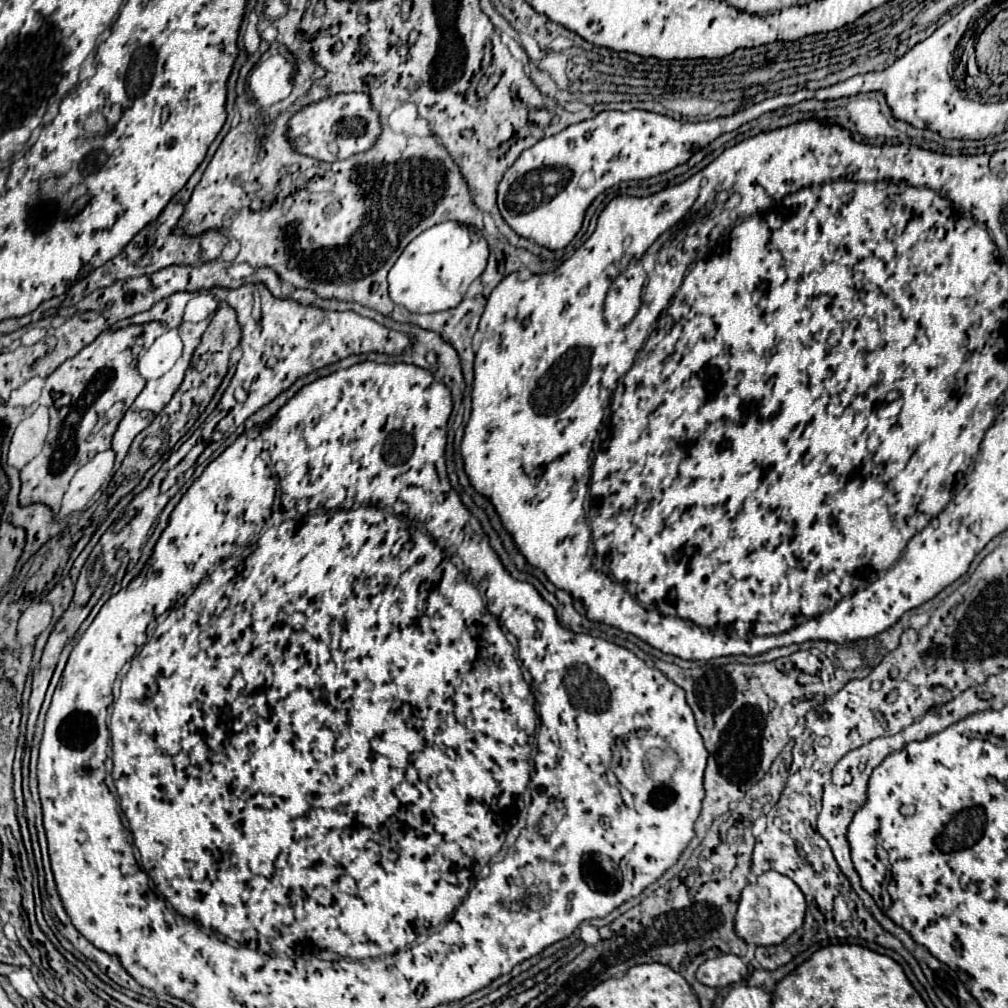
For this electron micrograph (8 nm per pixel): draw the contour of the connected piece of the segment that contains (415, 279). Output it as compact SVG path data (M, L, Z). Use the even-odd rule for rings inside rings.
M446 221L420 233L400 255L388 273L390 299L410 313L434 313L454 309L468 285L482 275L488 263L488 243L476 227Z

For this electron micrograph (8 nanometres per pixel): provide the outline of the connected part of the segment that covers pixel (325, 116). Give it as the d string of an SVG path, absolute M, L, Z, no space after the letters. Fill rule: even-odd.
M338 93L332 97L326 97L318 103L312 103L308 107L304 107L302 111L298 111L292 119L290 119L290 141L292 147L298 153L310 155L318 161L336 161L336 157L340 161L348 159L350 155L368 151L376 141L378 135L382 133L382 125L380 125L380 115L374 111L370 95L366 93ZM330 143L338 143L340 153L332 155L330 153Z

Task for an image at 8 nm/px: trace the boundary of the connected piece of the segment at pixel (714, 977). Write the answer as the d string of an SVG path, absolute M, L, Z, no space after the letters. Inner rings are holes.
M718 955L704 961L696 971L696 979L708 987L726 987L744 981L746 975L748 969L738 955Z

